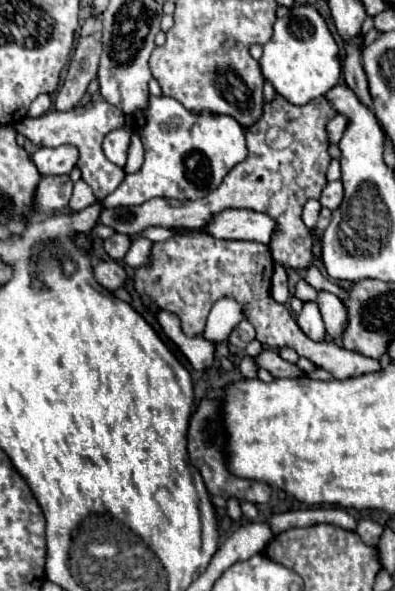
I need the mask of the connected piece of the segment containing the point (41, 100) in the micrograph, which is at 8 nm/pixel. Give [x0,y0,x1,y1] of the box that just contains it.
[27,94,51,118]

